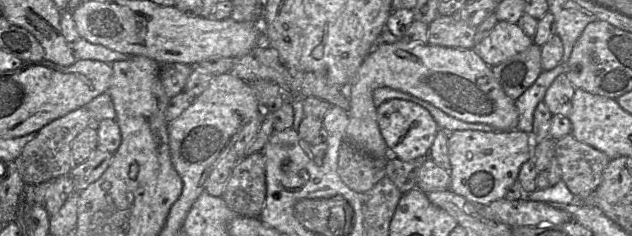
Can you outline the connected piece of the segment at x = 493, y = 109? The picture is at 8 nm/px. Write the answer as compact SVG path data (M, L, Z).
M399 39L392 44L378 44L365 58L350 85L345 89L350 106L346 140L361 151L387 160L389 148L377 122L374 90L388 87L411 94L441 109L446 114L469 123L484 123L498 131L517 129L518 110L496 80L492 67L474 49L460 49L427 44L409 44Z

